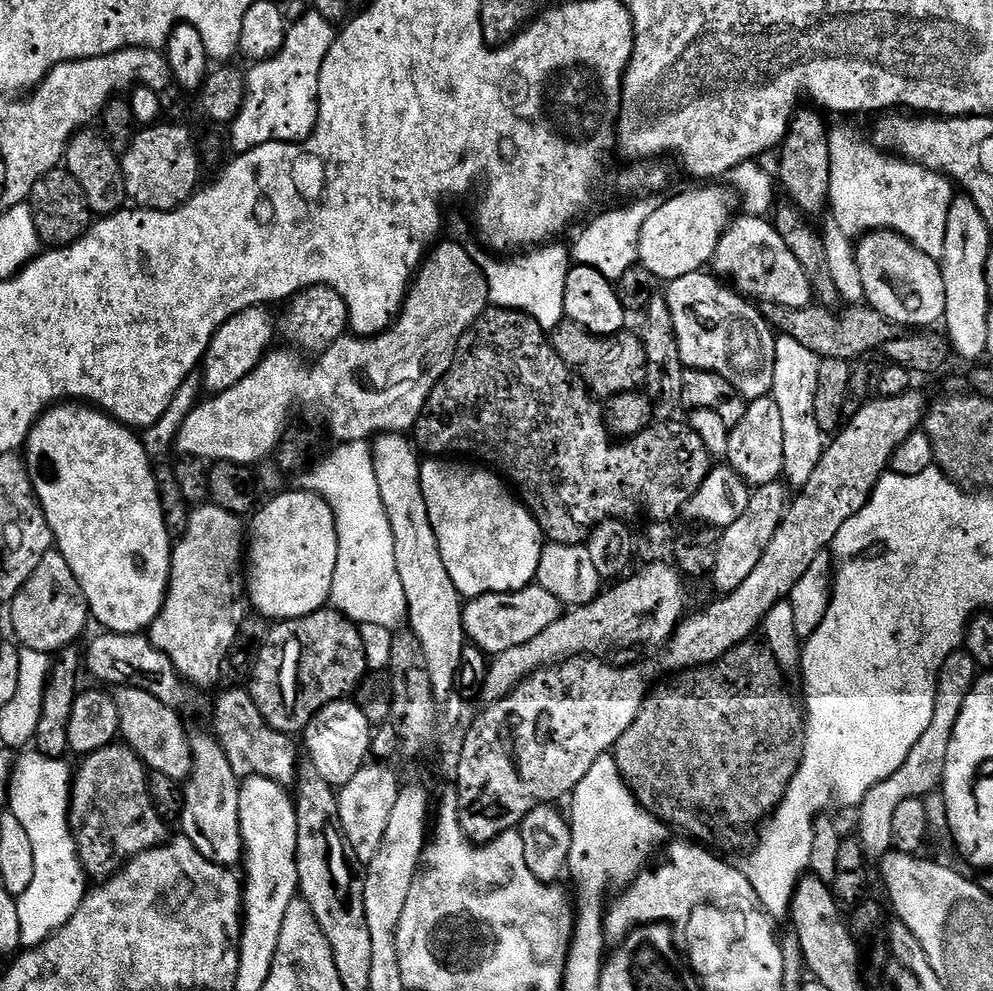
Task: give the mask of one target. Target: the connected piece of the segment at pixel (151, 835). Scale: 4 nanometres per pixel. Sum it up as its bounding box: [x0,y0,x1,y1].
[68,742,169,882]

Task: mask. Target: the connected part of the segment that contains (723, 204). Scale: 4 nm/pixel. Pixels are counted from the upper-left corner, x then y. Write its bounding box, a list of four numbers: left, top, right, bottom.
[638,186,730,282]

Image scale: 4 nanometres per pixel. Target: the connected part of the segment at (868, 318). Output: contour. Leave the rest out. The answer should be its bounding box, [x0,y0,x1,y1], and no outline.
[762,303,898,362]

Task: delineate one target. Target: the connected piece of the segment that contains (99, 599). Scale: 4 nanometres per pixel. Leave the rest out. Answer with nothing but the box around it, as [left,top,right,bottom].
[26,402,173,634]

